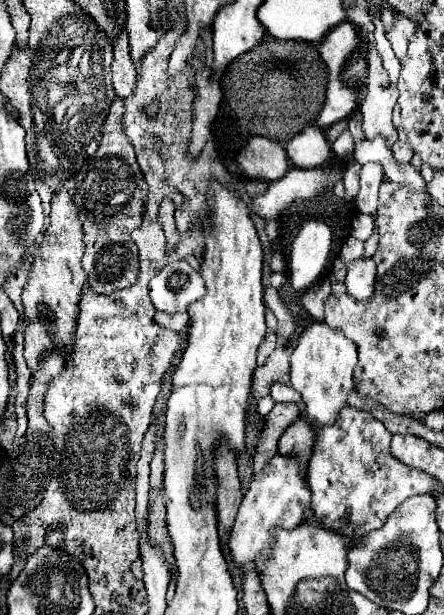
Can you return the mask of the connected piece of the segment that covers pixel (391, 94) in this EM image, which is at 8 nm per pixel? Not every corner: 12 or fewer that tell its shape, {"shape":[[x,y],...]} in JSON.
{"shape":[[369,35],[363,131],[393,145],[399,89],[389,81]]}

